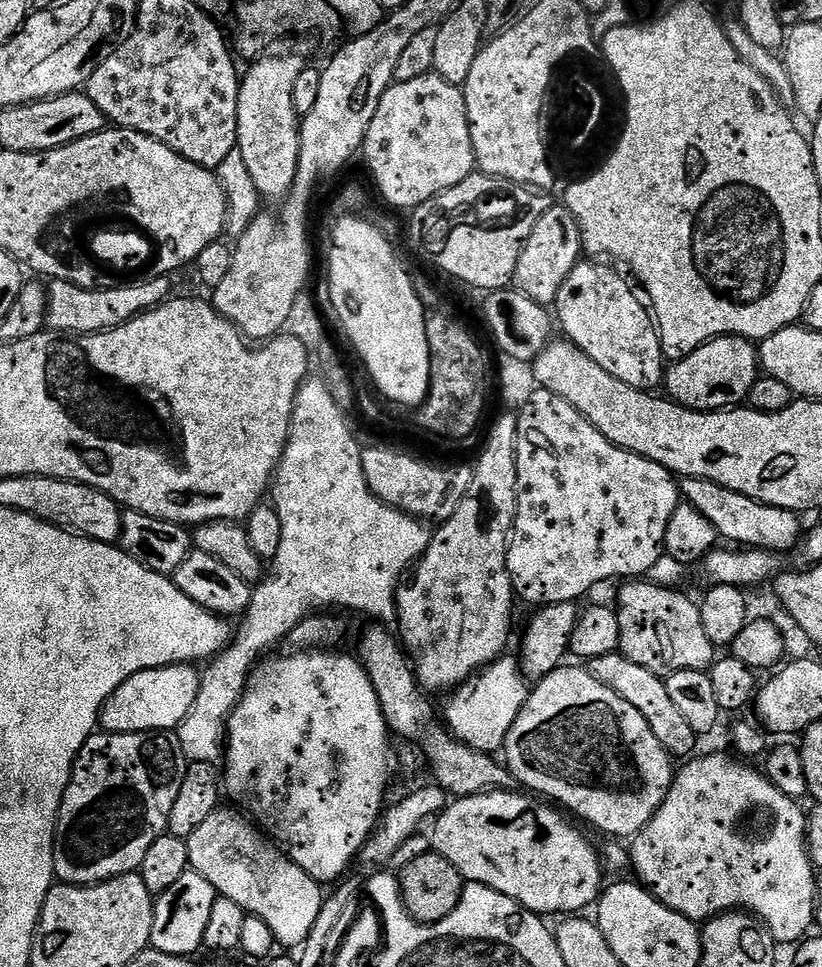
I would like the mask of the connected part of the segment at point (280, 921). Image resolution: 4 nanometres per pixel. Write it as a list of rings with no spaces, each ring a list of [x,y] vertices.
[[[218,808],[198,826],[194,834],[186,838],[189,865],[193,871],[202,874],[216,888],[219,895],[233,899],[249,915],[262,918],[274,932],[281,947],[286,946],[288,948],[285,949],[288,950],[297,949],[307,939],[314,921],[320,914],[326,899],[324,893],[322,894],[323,887],[289,859],[275,843],[268,840],[249,819],[233,809],[230,810]]]

